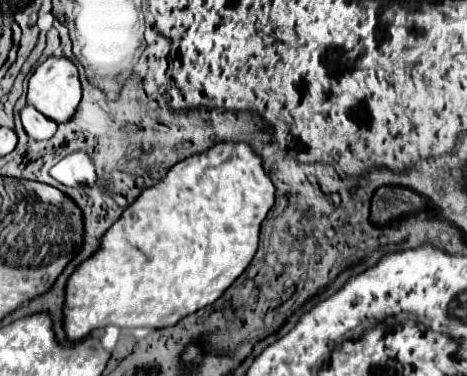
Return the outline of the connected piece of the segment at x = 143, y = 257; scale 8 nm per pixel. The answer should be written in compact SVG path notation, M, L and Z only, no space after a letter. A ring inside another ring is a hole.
M225 142L215 144L211 150L199 154L199 156L191 156L191 158L175 164L159 184L143 190L143 194L103 234L99 250L93 252L87 260L83 260L73 270L73 274L69 276L67 286L65 286L65 306L63 306L63 328L65 328L67 340L77 342L83 336L87 338L93 330L105 328L105 326L111 326L111 324L119 326L119 328L127 328L127 330L131 330L131 328L167 328L167 326L177 324L185 316L213 304L235 282L235 278L249 266L251 258L255 256L257 242L259 242L259 228L261 228L261 222L265 220L269 208L273 206L273 200L275 200L275 186L271 184L269 176L265 174L263 166L261 166L261 158L243 142L239 142L239 144L225 144Z

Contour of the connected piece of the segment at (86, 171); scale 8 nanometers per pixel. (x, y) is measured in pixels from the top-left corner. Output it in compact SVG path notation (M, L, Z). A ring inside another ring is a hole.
M75 152L65 156L61 162L57 162L49 174L69 188L81 188L81 186L95 186L97 174L91 158L85 152Z

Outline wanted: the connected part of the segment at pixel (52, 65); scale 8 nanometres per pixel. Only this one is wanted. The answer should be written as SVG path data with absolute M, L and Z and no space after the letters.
M63 56L47 58L41 66L37 66L33 76L29 78L27 104L35 106L35 110L39 110L43 116L53 118L53 122L57 122L57 124L69 122L75 116L79 100L81 100L81 84L79 84L77 68L71 60L67 60Z

